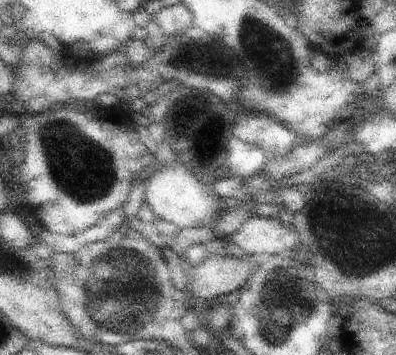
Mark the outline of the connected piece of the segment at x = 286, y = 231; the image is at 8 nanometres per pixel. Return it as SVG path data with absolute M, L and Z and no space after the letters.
M256 213L226 241L240 247L244 255L258 259L284 255L284 251L298 249L298 235L292 225L286 225L280 219L258 217Z

